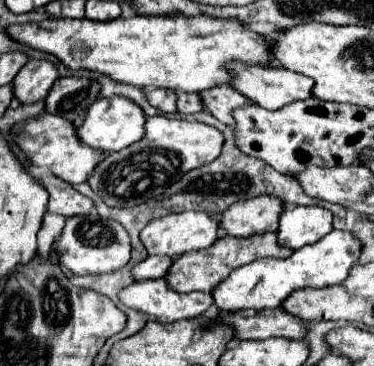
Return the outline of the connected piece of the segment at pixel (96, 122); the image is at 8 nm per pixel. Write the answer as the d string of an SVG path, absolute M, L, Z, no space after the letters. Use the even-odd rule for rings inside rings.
M110 96L110 98L100 98L96 100L82 126L78 126L78 140L86 146L90 146L92 150L98 150L98 152L104 152L104 154L110 154L110 152L118 152L134 142L138 142L142 138L142 124L146 122L142 110L132 104L128 98L122 98L122 96Z

